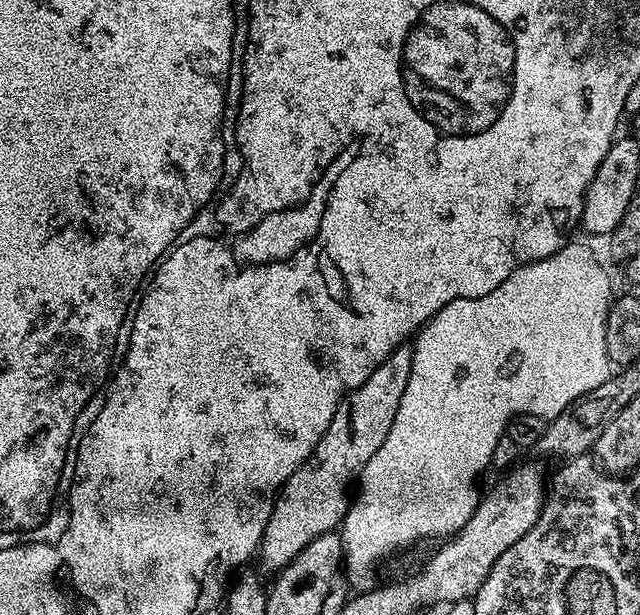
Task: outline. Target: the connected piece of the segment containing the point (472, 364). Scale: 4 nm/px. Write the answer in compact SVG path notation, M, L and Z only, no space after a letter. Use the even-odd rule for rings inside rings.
M572 241L565 242L564 246L559 251L555 251L550 257L539 259L533 263L527 263L524 267L514 269L514 273L510 273L510 277L506 277L506 281L502 281L502 285L498 285L498 289L494 289L490 293L486 293L477 299L455 299L444 306L439 313L433 318L429 319L414 336L414 342L411 344L412 348L412 364L410 365L410 381L406 381L406 393L402 393L402 405L398 405L398 413L394 417L394 425L390 425L390 433L386 433L386 441L382 441L378 453L374 453L374 457L370 457L370 461L364 463L363 469L358 476L358 486L354 491L354 498L351 500L348 512L342 524L342 538L344 541L344 570L348 577L348 582L357 592L369 590L377 586L378 579L376 579L376 566L379 565L383 559L388 559L395 553L399 547L408 547L411 543L416 543L419 539L428 539L431 535L444 535L440 537L450 537L455 533L459 533L464 528L464 523L470 521L470 517L474 513L476 504L478 502L478 494L476 495L476 478L483 473L484 470L489 470L492 454L494 453L494 445L498 445L498 441L506 434L508 429L508 422L516 415L533 415L539 419L550 421L554 417L558 417L558 413L562 413L562 409L566 409L574 401L578 401L578 397L582 397L586 393L590 393L590 389L598 389L598 385L602 385L602 381L606 381L610 374L610 360L606 353L606 317L608 316L608 309L612 306L614 292L612 292L612 279L604 272L602 264L596 260L596 255L584 243L572 243Z

